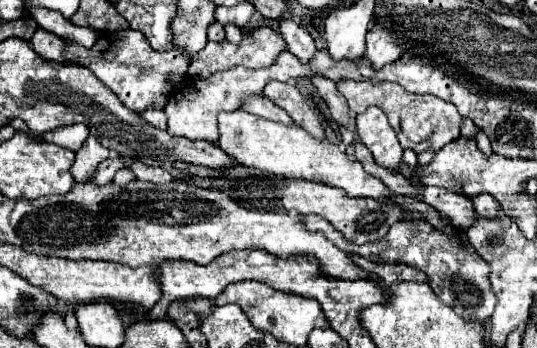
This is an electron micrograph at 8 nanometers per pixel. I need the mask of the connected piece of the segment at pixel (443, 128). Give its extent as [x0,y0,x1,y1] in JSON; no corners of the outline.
[336,81,462,153]

